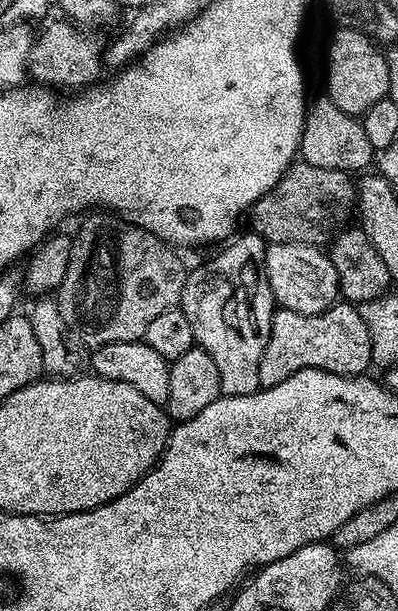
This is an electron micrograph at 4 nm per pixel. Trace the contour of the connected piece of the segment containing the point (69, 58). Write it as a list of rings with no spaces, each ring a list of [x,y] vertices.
[[[68,19],[60,20],[51,22],[41,34],[39,32],[36,34],[33,45],[29,48],[29,67],[27,73],[38,86],[56,87],[58,90],[69,89],[61,91],[77,91],[82,87],[88,87],[94,84],[100,78],[97,76],[100,75],[101,69],[103,70],[103,54],[107,41],[106,38],[101,38],[97,34],[97,31],[90,31],[85,27],[78,27]]]

